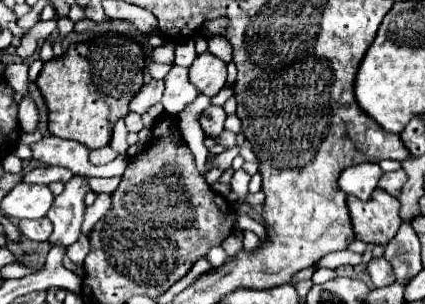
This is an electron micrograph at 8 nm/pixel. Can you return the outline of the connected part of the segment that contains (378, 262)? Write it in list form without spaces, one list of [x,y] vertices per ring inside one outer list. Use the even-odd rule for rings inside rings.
[[[378,257],[378,259],[372,259],[368,263],[368,273],[372,277],[372,283],[376,287],[386,287],[390,283],[396,281],[396,275],[394,275],[394,269],[390,265],[390,261],[386,261],[384,257]]]

